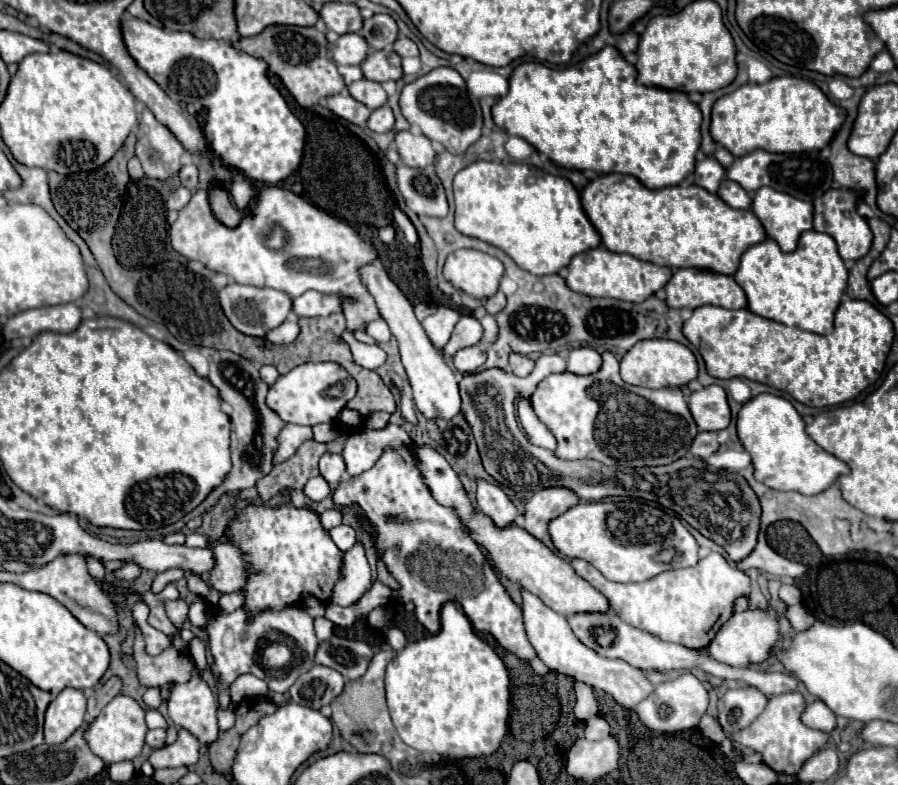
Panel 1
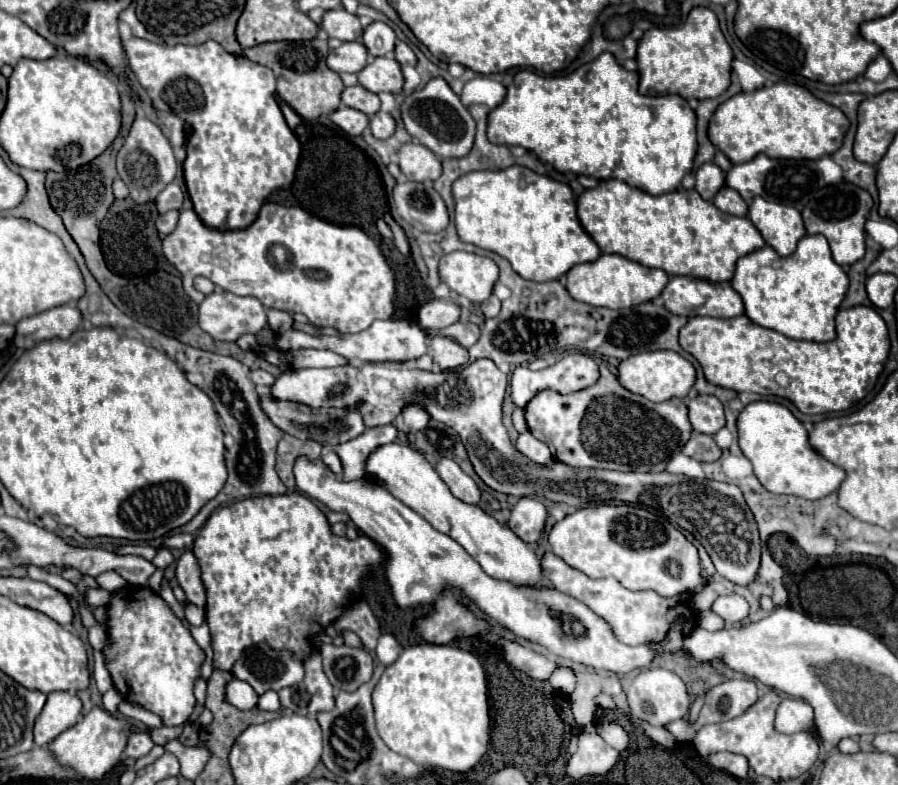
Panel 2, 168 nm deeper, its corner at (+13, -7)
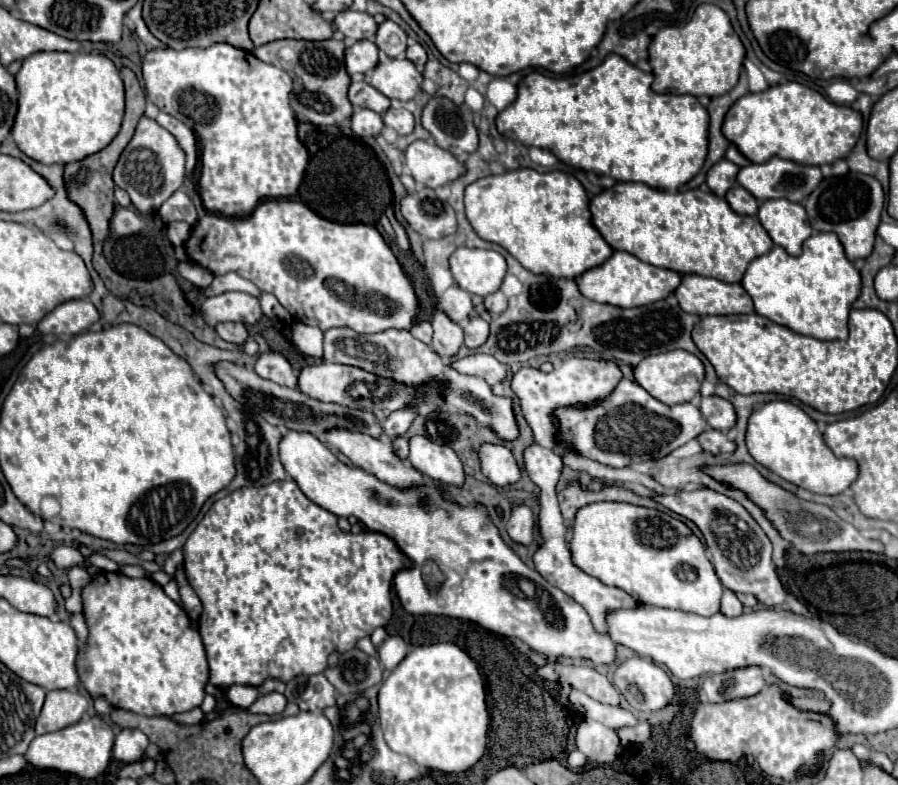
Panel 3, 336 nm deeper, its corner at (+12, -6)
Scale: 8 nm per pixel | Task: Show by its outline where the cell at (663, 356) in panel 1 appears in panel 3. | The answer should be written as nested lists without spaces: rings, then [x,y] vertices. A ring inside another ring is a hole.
[[[676,349],[676,351],[666,351],[666,353],[644,357],[634,367],[634,379],[654,399],[658,399],[666,405],[676,405],[676,403],[690,401],[700,391],[700,383],[704,381],[704,365],[696,355],[682,351],[682,349]]]

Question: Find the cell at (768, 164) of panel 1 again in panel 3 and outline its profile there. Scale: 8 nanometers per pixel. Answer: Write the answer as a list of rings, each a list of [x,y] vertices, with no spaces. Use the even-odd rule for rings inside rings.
[[[772,157],[766,163],[750,163],[746,167],[742,167],[736,175],[736,181],[746,189],[752,191],[752,195],[756,195],[758,201],[766,201],[766,199],[788,199],[794,203],[804,203],[806,197],[820,185],[822,179],[822,171],[816,165],[800,165],[794,161],[786,161],[780,157]]]

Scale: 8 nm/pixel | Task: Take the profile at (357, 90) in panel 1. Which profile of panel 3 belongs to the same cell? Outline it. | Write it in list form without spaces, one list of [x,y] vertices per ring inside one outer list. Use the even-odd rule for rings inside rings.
[[[358,81],[352,83],[348,89],[348,99],[352,105],[356,107],[366,107],[372,109],[376,113],[384,113],[390,107],[390,99],[386,95],[382,95],[380,91],[376,91],[372,85],[368,85],[366,81]]]

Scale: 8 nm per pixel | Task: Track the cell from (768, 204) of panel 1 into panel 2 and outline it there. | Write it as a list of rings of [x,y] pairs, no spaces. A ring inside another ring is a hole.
[[[761,196],[751,202],[749,218],[779,256],[791,256],[797,248],[797,242],[805,236],[801,214],[795,208],[769,202]]]

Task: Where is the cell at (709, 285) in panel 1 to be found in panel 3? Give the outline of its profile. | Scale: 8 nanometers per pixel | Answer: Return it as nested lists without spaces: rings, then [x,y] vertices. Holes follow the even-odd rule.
[[[682,275],[680,287],[674,291],[680,307],[686,313],[696,313],[696,315],[740,315],[740,313],[752,313],[752,299],[744,291],[740,283],[724,283],[712,277],[702,277],[702,275]]]

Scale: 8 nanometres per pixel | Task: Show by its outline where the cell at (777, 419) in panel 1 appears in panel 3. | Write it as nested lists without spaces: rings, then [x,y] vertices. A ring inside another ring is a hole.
[[[770,401],[752,411],[746,429],[746,447],[760,465],[796,487],[818,495],[838,495],[858,477],[856,461],[836,459],[826,447],[816,423],[798,405],[788,401]]]

